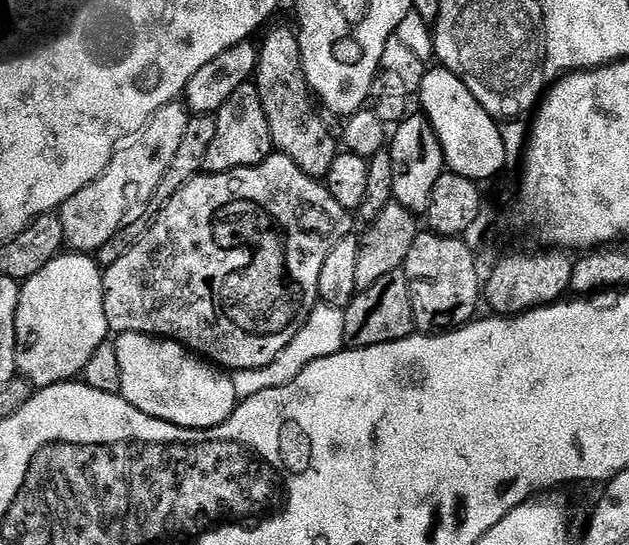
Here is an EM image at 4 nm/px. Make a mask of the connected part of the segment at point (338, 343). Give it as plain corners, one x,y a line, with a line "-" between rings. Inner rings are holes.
318,303
317,307
311,310
311,314
299,330
299,334
295,334
295,338
291,338
291,342
287,342
287,346
283,346
283,350
275,358
275,362
262,368
232,373
238,401
251,398
255,394
263,394
263,390
275,390
285,384
290,384
296,376
303,374
303,370
307,370
307,366
311,366
311,362
319,362
319,358
331,358
342,352
346,347
343,334
344,321
345,314
342,309
330,304

